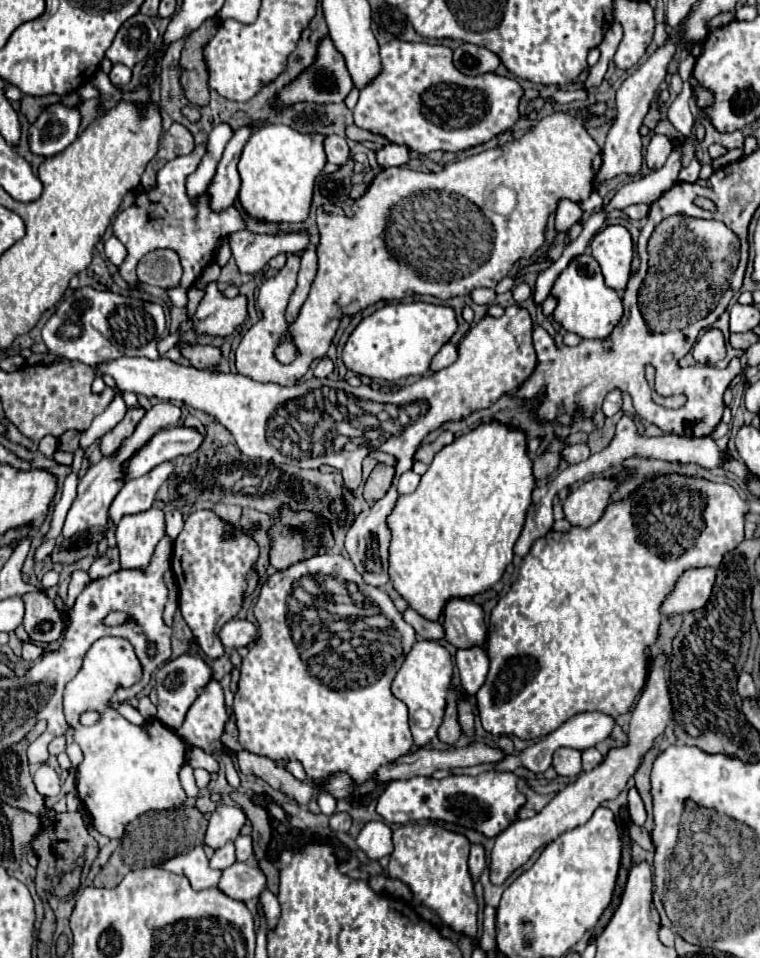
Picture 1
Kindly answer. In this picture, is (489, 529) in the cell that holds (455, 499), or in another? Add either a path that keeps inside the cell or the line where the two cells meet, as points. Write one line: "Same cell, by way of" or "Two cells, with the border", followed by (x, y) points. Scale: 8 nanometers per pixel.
Same cell, by way of (457, 515)

